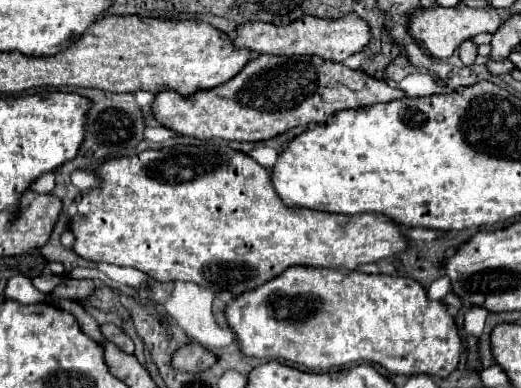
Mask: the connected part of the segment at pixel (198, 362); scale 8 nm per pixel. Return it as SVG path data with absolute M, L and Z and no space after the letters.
M187 344L173 354L173 366L181 372L203 372L217 362L217 354L209 352L201 344Z

